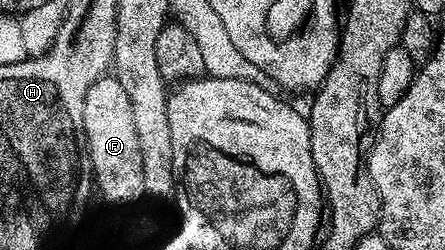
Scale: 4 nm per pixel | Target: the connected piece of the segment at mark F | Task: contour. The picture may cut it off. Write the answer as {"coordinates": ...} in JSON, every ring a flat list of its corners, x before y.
{"coordinates":[[105,74,101,76,94,82,94,86,90,86,90,90,86,90,86,102,82,102,82,126,88,143,88,157,92,163,95,191,101,192,112,204,128,204,131,200,138,199,139,196,143,197,145,191,142,186,142,146,138,146,138,134,134,131,134,110,130,110,130,97,126,94,126,90,122,90,122,82,118,82,115,75]]}

